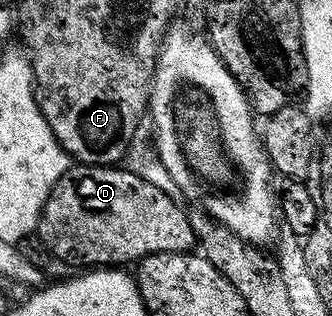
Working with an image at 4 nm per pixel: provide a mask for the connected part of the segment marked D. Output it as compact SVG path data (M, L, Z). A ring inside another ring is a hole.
M74 163L52 187L39 215L36 234L54 261L82 265L78 267L126 267L129 261L137 263L153 253L189 253L195 248L196 225L186 218L178 203L129 167Z

